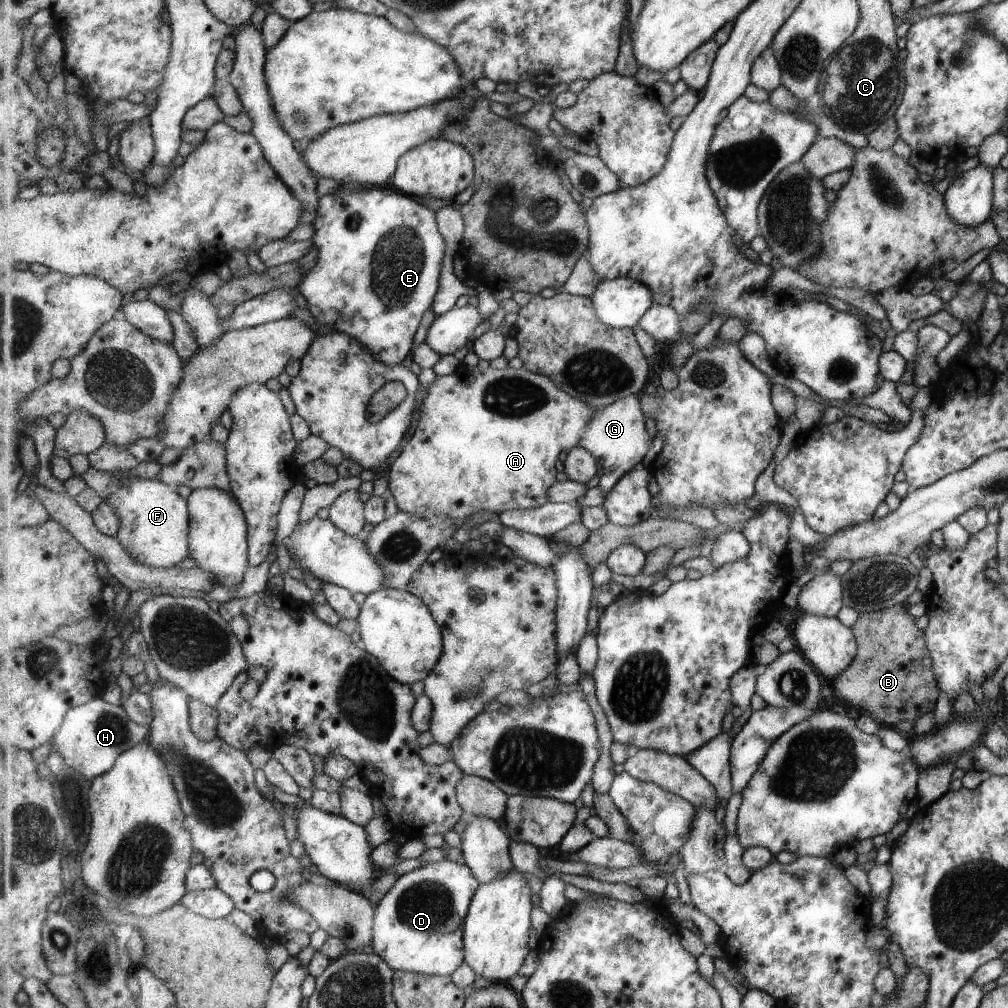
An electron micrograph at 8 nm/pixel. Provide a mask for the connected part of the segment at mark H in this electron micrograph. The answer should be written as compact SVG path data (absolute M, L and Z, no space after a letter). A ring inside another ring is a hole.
M99 696L73 707L51 741L63 757L63 766L74 768L93 781L109 772L119 756L145 741L149 734L150 727L135 722L123 705L110 704Z

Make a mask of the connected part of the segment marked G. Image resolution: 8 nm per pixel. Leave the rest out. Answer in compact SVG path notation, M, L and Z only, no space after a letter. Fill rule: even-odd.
M629 395L617 403L610 404L596 412L594 419L587 424L580 444L598 460L599 490L603 498L607 498L612 488L630 470L639 466L649 452L651 434L645 424L646 416L641 412L641 395Z

